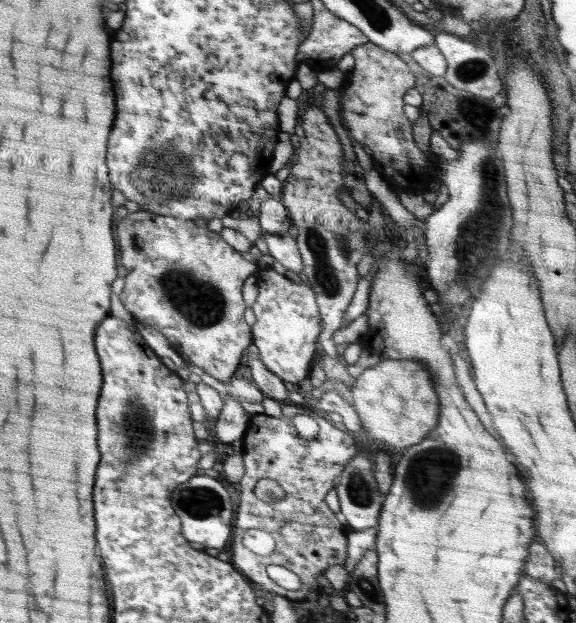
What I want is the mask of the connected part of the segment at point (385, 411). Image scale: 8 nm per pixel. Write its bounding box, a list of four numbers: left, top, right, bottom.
[350,359,439,448]

